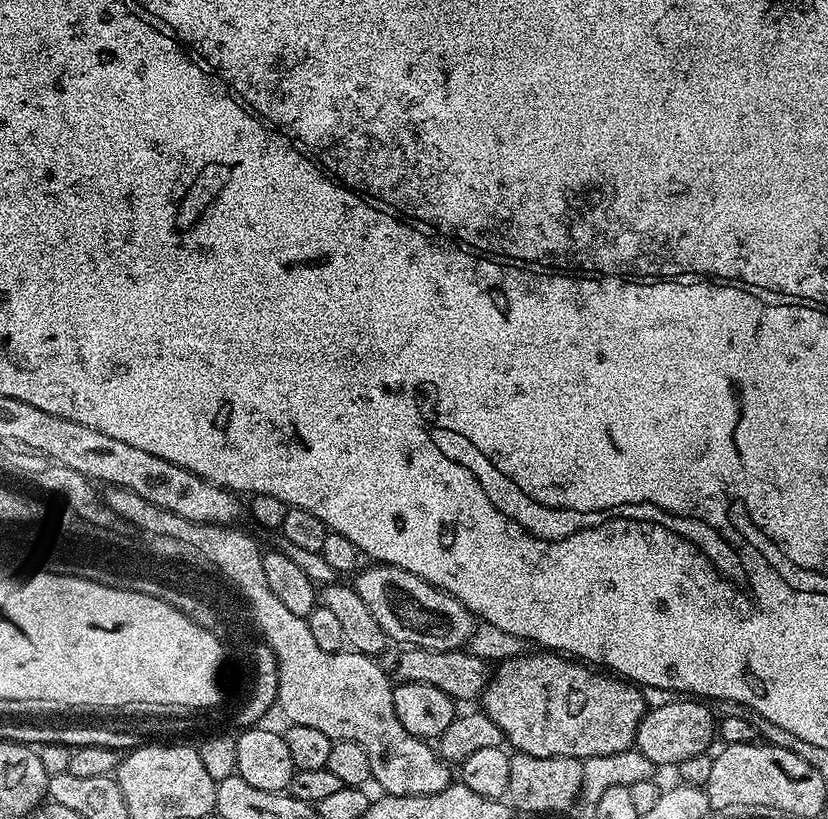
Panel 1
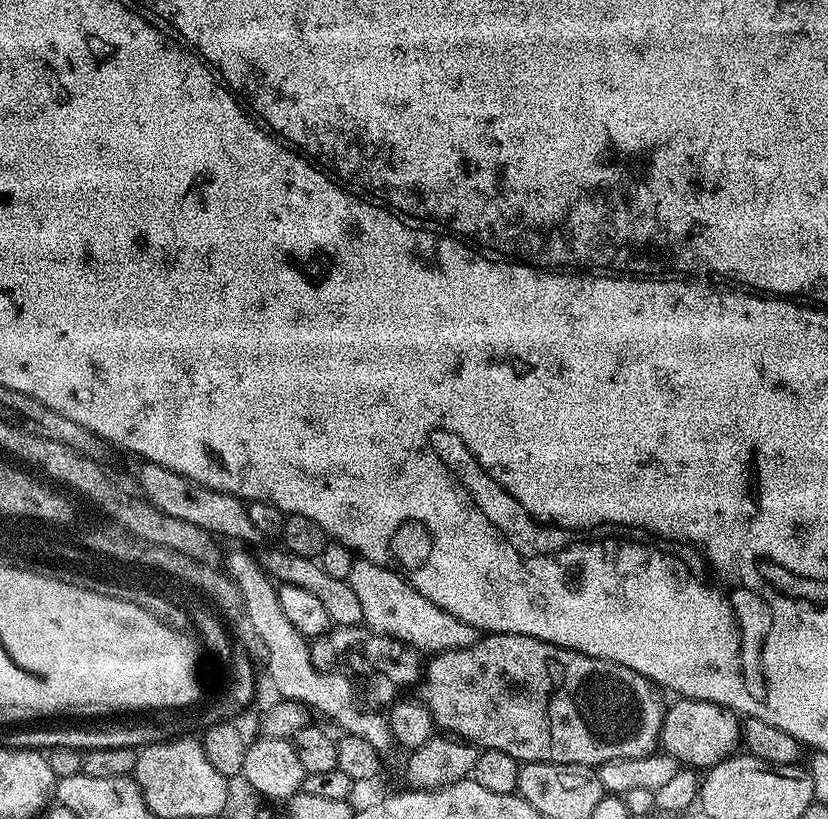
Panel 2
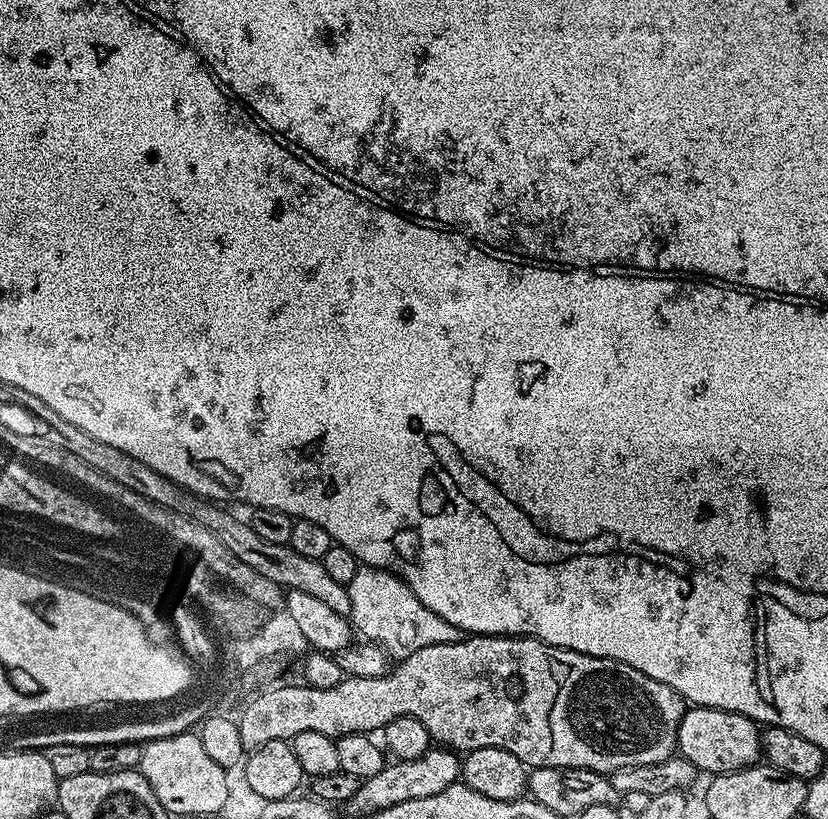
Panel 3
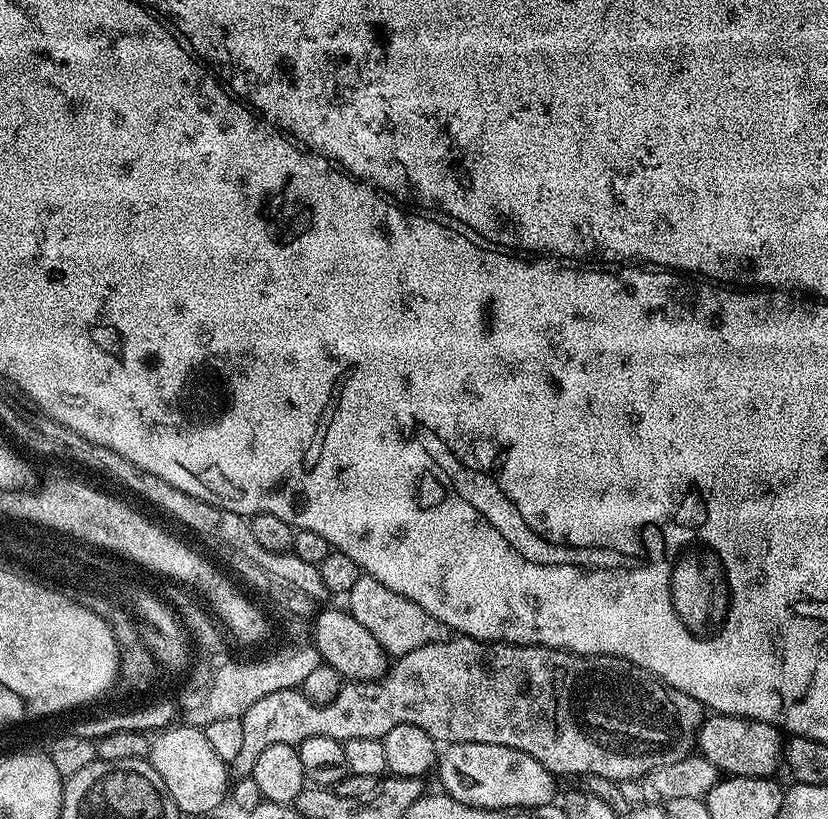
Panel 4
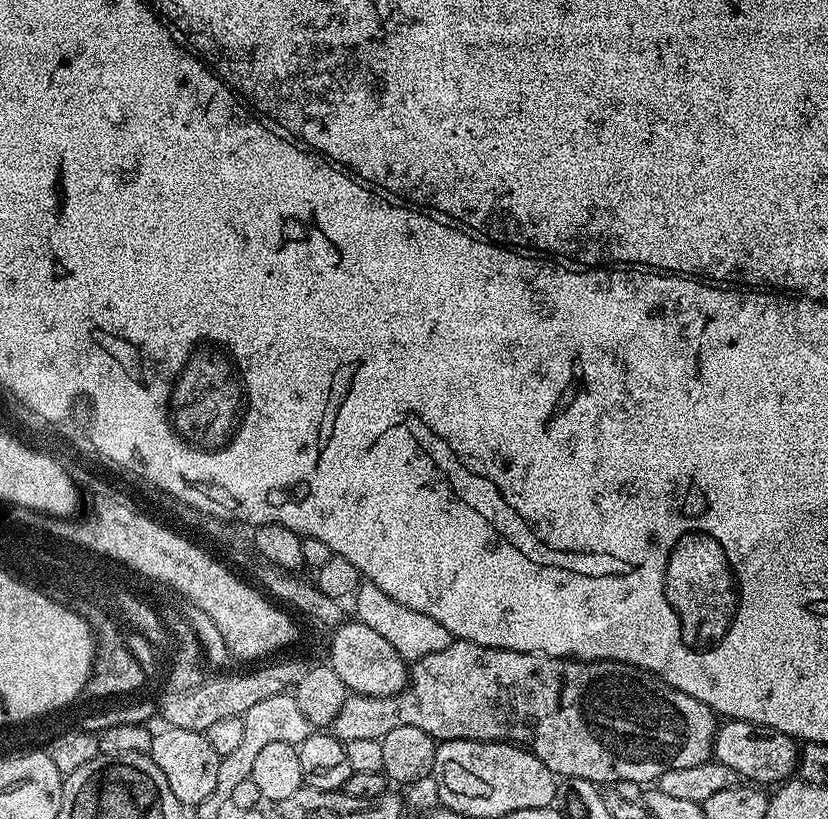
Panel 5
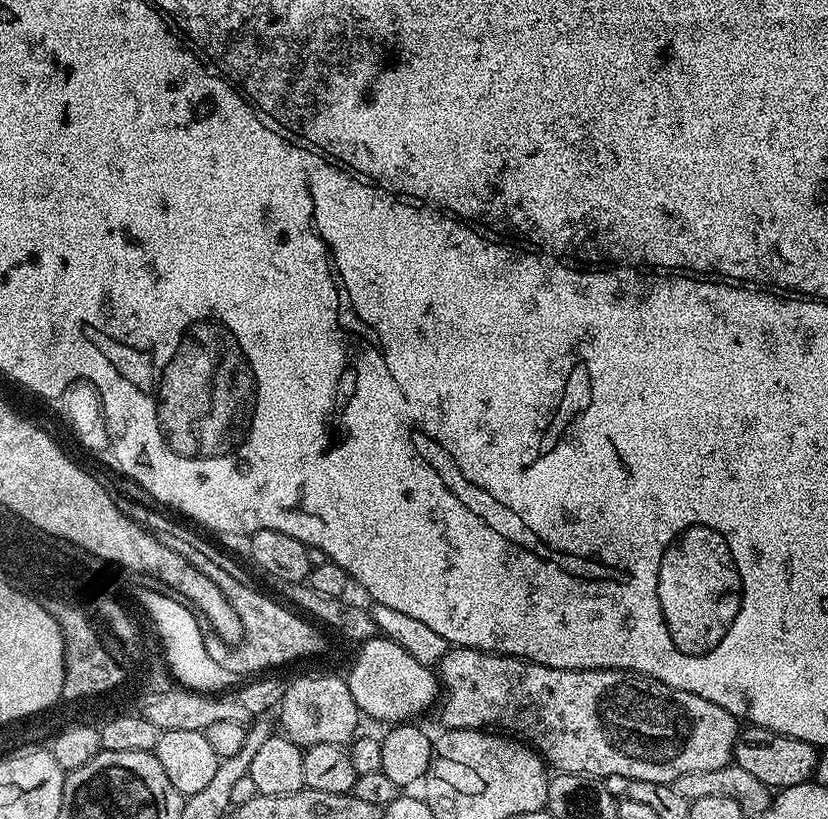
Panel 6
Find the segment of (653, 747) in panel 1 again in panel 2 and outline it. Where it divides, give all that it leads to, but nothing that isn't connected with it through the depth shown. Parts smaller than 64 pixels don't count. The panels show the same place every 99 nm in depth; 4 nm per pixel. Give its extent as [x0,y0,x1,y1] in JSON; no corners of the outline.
[659,698,741,770]

